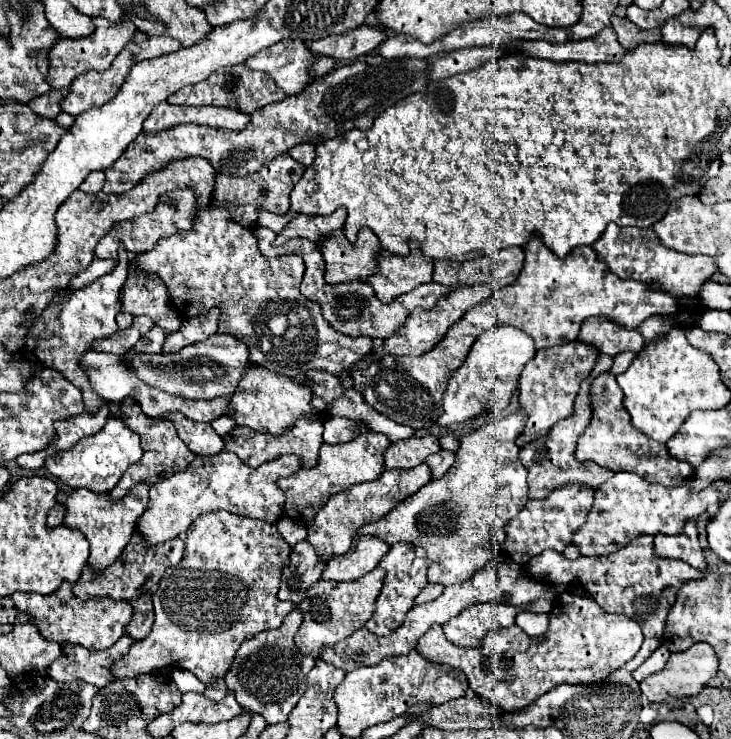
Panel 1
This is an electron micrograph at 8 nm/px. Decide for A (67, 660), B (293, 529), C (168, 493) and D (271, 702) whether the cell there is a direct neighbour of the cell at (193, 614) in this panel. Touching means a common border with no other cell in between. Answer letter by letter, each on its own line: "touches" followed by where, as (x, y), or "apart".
A: touches (118, 658)
B: touches (282, 535)
C: touches (230, 513)
D: touches (255, 635)

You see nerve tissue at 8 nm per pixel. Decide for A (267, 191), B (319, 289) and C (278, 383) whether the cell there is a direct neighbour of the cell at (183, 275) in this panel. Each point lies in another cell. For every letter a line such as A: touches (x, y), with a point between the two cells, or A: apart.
A: touches (230, 217)
B: touches (303, 293)
C: touches (273, 372)

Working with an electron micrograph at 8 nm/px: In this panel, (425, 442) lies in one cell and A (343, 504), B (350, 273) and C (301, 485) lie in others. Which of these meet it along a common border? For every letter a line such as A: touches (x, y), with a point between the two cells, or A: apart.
A: touches (405, 469)
B: apart
C: touches (384, 454)

